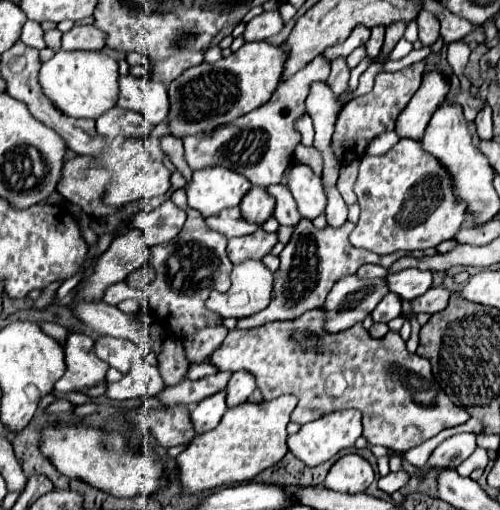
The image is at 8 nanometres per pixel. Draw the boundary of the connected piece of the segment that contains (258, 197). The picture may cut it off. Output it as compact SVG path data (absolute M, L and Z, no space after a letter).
M253 186L253 190L249 190L245 194L245 198L239 204L243 218L249 224L257 224L261 226L265 220L269 220L273 216L273 208L275 208L275 200L267 194L265 188L257 188Z

